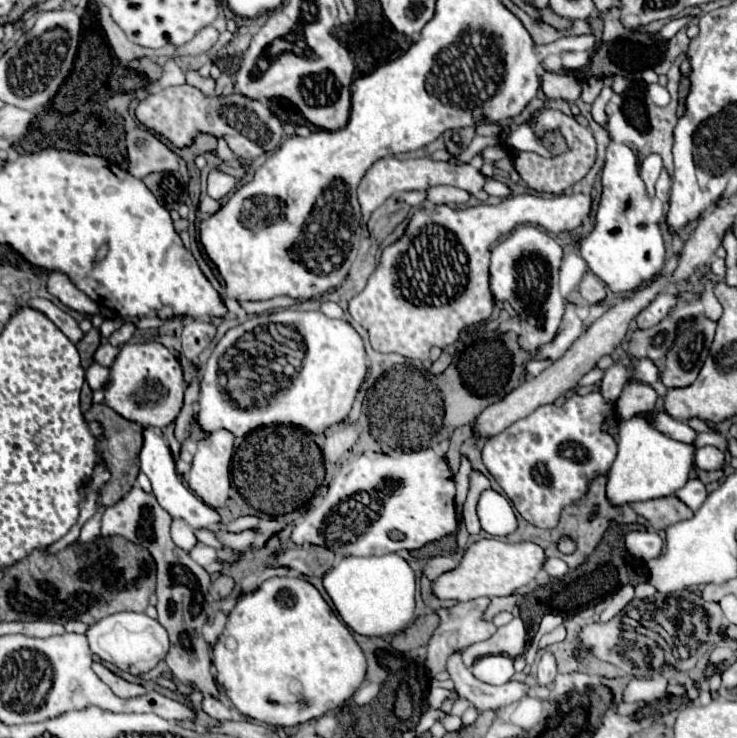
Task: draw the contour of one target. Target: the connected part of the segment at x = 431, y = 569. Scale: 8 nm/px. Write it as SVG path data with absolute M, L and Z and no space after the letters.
M436 556L436 558L430 558L430 560L426 562L424 572L426 572L426 576L428 576L430 580L434 580L434 578L438 578L444 570L452 570L454 566L456 566L454 558L450 558L450 556Z

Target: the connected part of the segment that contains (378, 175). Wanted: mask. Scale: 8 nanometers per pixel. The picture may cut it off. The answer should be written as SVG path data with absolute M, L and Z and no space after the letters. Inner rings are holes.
M388 156L388 158L374 162L370 172L366 172L366 176L362 178L362 182L358 186L358 202L362 206L362 226L368 224L370 214L380 204L384 204L386 198L400 194L400 192L408 192L408 190L428 190L432 186L444 186L444 184L462 188L462 190L474 194L478 200L488 200L488 194L484 192L486 176L482 174L482 162L478 158L474 158L466 164L458 164L458 166L454 166L450 162L432 160L430 156L416 158L416 160L396 160L394 156Z

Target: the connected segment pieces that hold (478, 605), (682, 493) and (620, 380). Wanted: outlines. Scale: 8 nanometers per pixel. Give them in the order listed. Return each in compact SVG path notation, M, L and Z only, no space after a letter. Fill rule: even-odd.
M484 596L484 598L474 598L474 600L468 600L468 602L458 602L452 608L440 608L440 610L436 610L436 614L440 616L440 626L436 628L436 632L432 634L432 638L428 642L428 660L426 660L426 666L428 666L430 672L444 670L446 658L452 652L458 652L458 650L468 648L470 644L482 642L482 640L490 638L496 632L494 624L482 622L482 614L488 608L488 604L490 604L490 598Z
M698 478L688 480L688 482L676 492L676 496L678 496L690 510L698 510L698 508L702 506L706 494L708 494L708 492L706 492L706 486L704 486Z
M620 360L616 362L612 368L606 370L604 378L602 378L602 396L608 404L614 404L622 392L622 386L624 382L630 378L630 372L628 372L628 360Z

